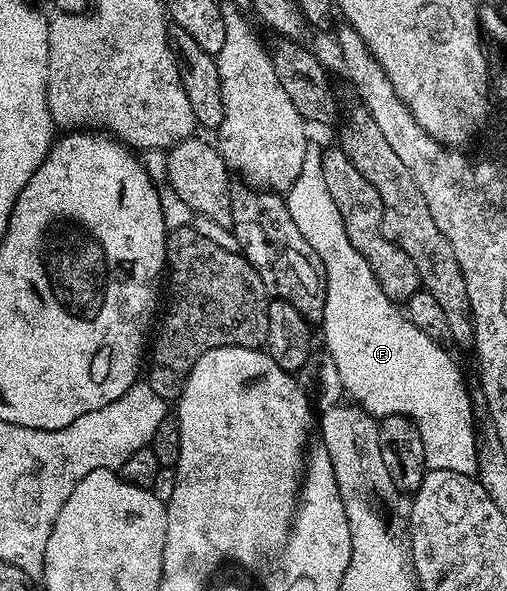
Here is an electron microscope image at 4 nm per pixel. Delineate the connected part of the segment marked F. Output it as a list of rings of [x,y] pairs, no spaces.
[[[308,145],[305,149],[305,161],[301,173],[285,195],[289,217],[301,229],[301,237],[313,245],[317,257],[323,266],[323,276],[327,282],[325,313],[321,320],[323,327],[322,346],[333,357],[341,385],[352,404],[358,405],[370,415],[408,415],[421,429],[421,442],[425,445],[425,461],[428,471],[448,471],[462,475],[475,475],[478,469],[477,433],[475,437],[475,414],[472,406],[472,392],[455,364],[455,359],[446,351],[444,344],[433,337],[425,337],[417,325],[408,319],[400,304],[390,299],[381,289],[377,277],[372,273],[369,261],[357,253],[347,243],[347,234],[343,231],[341,213],[329,197],[329,185],[325,185],[323,172],[323,151]]]

